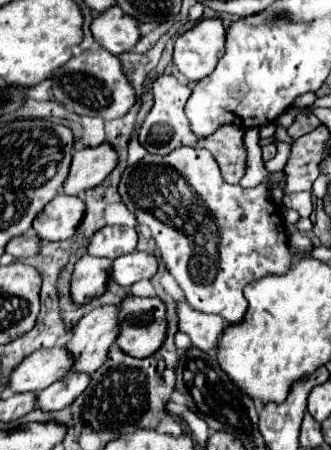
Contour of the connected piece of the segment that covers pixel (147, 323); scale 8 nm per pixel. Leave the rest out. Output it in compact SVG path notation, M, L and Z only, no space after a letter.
M129 296L119 306L121 334L119 348L135 358L147 358L163 346L163 338L167 334L165 320L165 302L155 298L139 298Z

